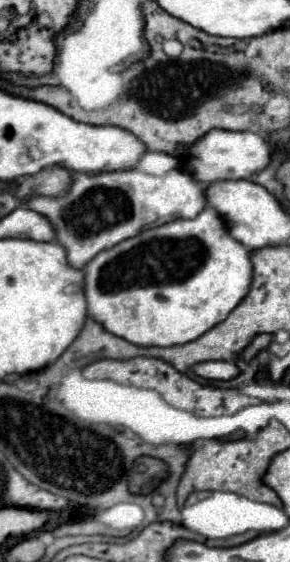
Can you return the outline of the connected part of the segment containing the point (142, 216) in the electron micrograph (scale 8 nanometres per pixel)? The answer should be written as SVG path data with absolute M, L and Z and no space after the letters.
M137 168L133 170L117 170L117 172L101 172L101 174L79 174L73 172L73 186L61 198L29 198L27 208L45 214L57 232L57 242L67 250L67 260L73 268L83 268L89 260L93 260L101 250L113 248L117 242L125 238L133 238L147 224L157 220L157 226L177 220L177 218L195 218L205 206L205 184L197 182L191 172L177 168L167 172L165 176L151 176Z

